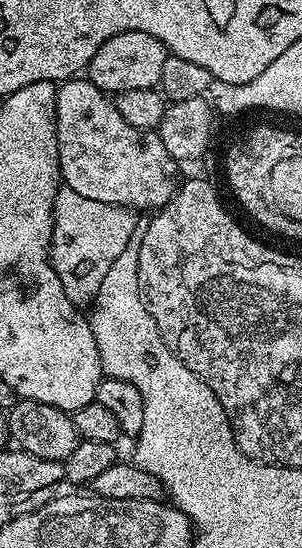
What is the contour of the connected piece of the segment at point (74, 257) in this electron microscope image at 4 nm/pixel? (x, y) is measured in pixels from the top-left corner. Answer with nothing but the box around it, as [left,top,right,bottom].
[50,187,139,307]

